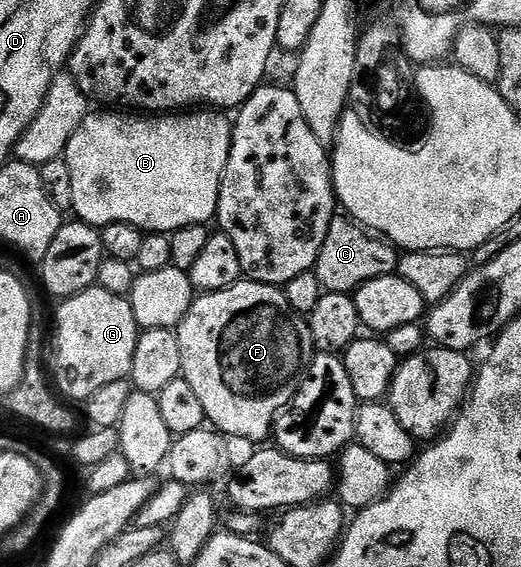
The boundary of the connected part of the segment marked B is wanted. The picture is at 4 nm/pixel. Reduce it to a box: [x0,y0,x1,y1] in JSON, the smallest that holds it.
[64,111,233,235]

